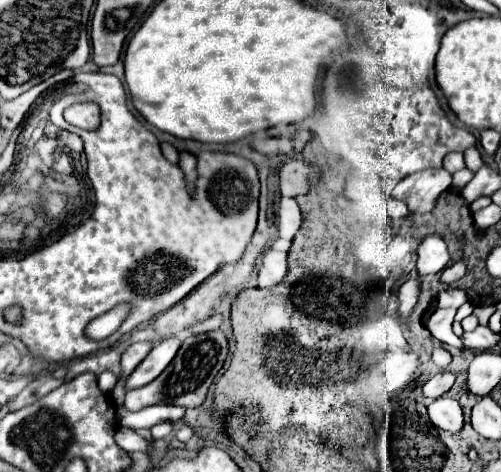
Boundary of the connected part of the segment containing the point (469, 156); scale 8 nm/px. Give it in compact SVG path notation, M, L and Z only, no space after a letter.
M473 146L465 150L464 155L465 165L472 172L475 173L482 167L483 160L482 157L480 156L481 153L476 146Z

